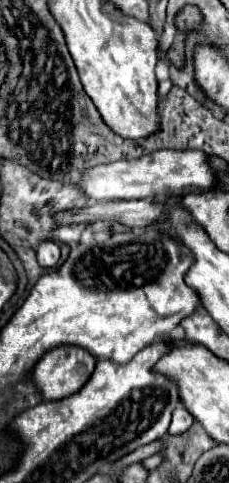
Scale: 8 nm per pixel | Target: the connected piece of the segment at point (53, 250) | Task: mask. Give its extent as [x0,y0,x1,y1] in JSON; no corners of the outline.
[37,241,59,267]

